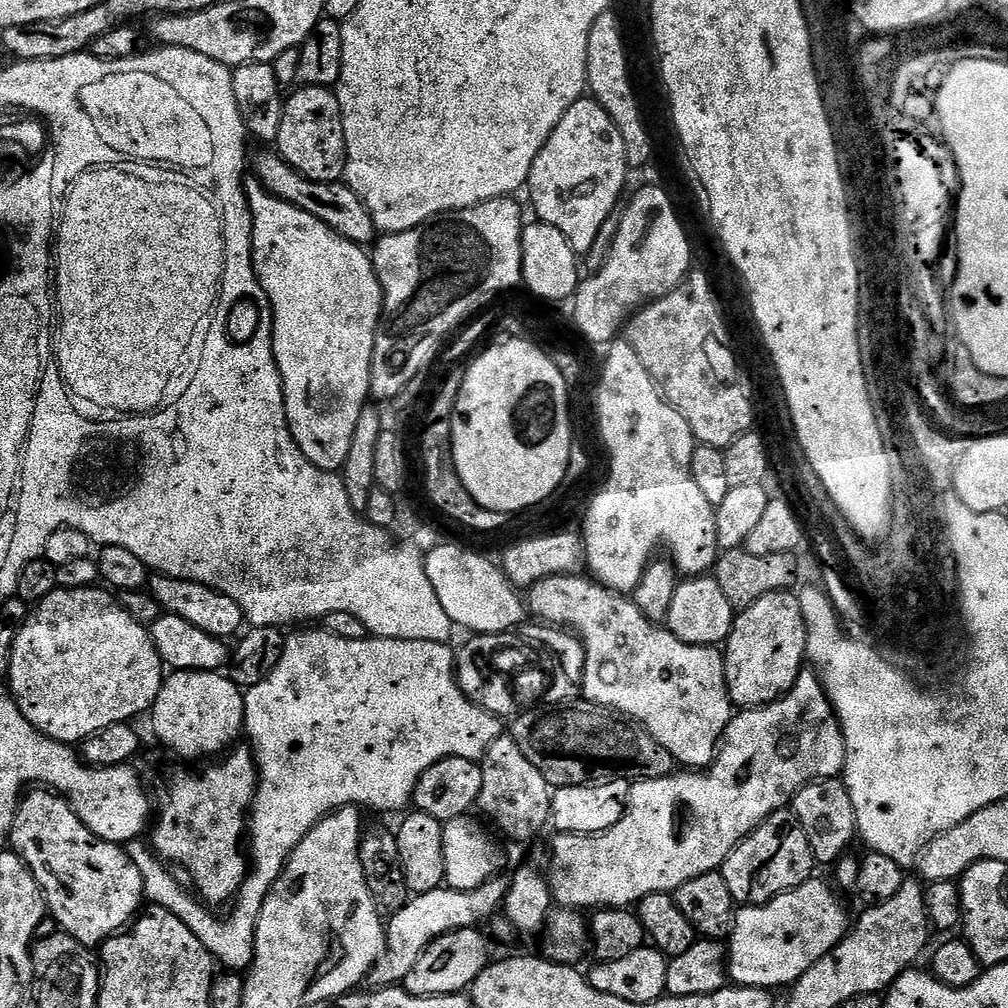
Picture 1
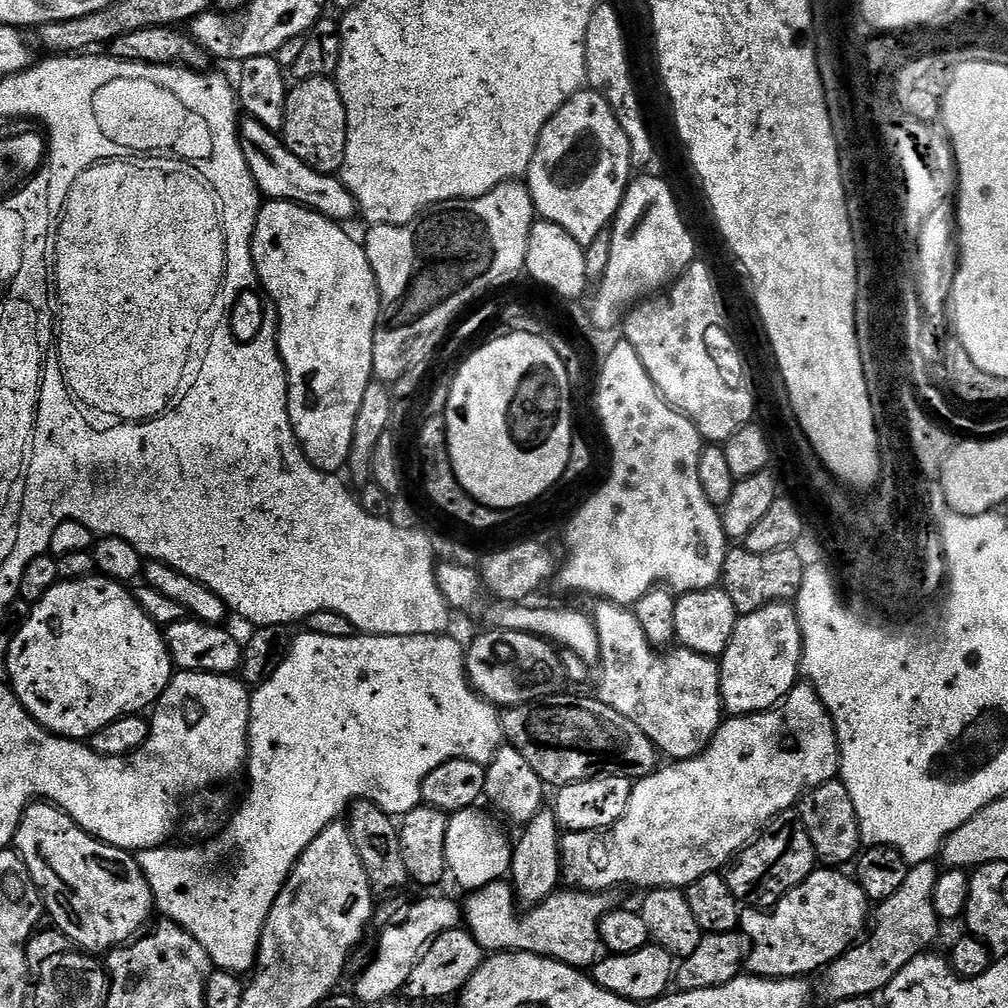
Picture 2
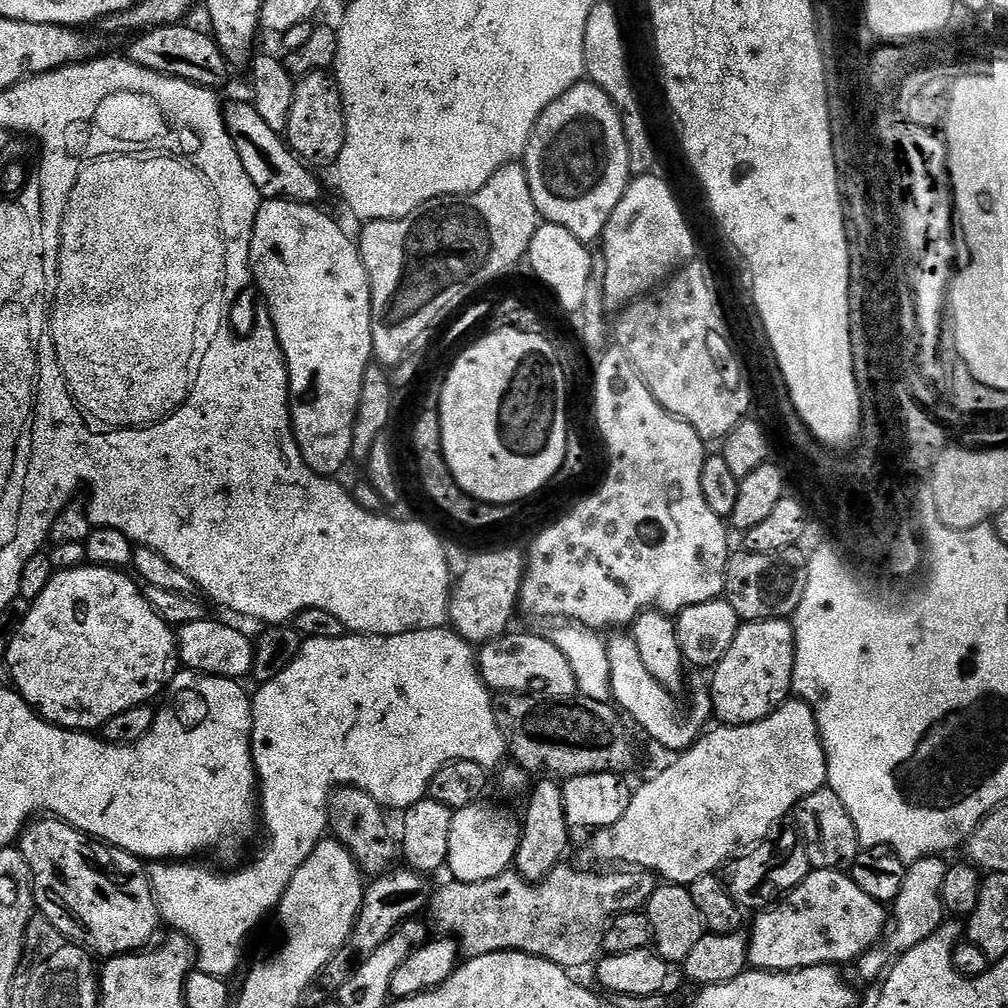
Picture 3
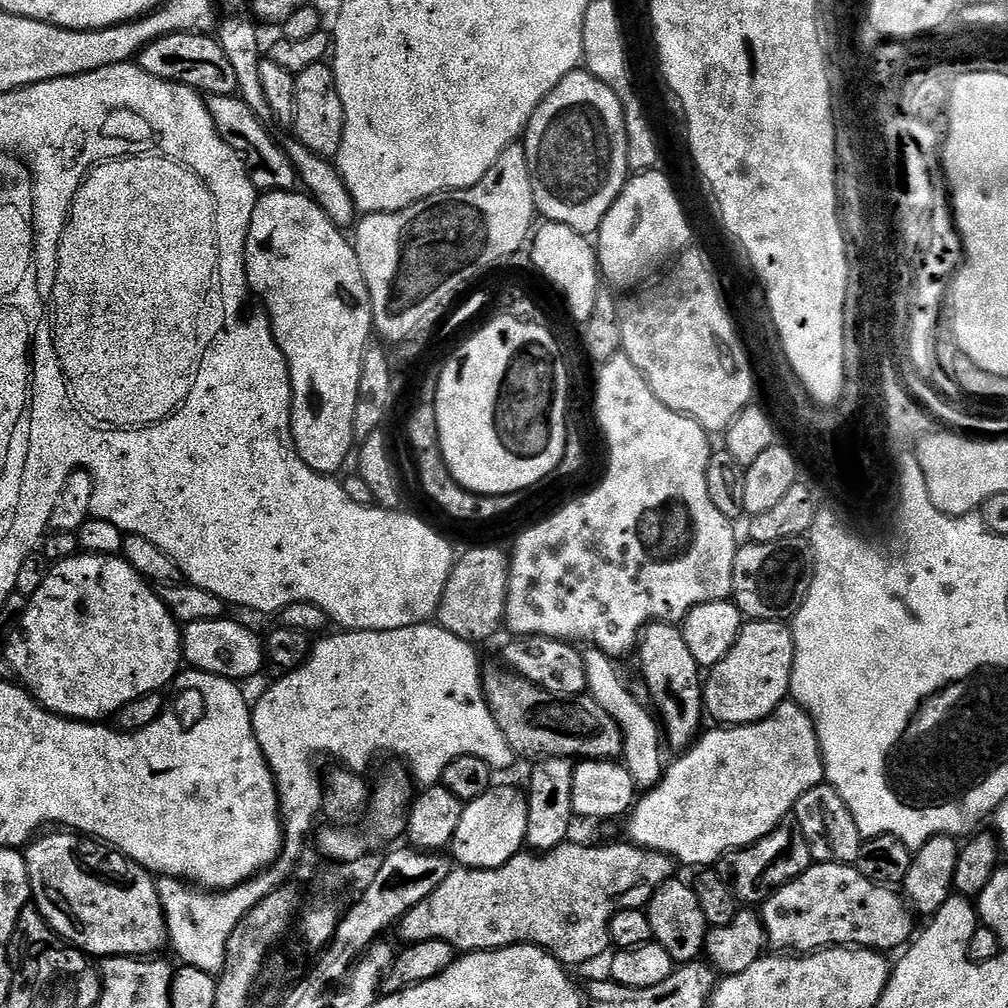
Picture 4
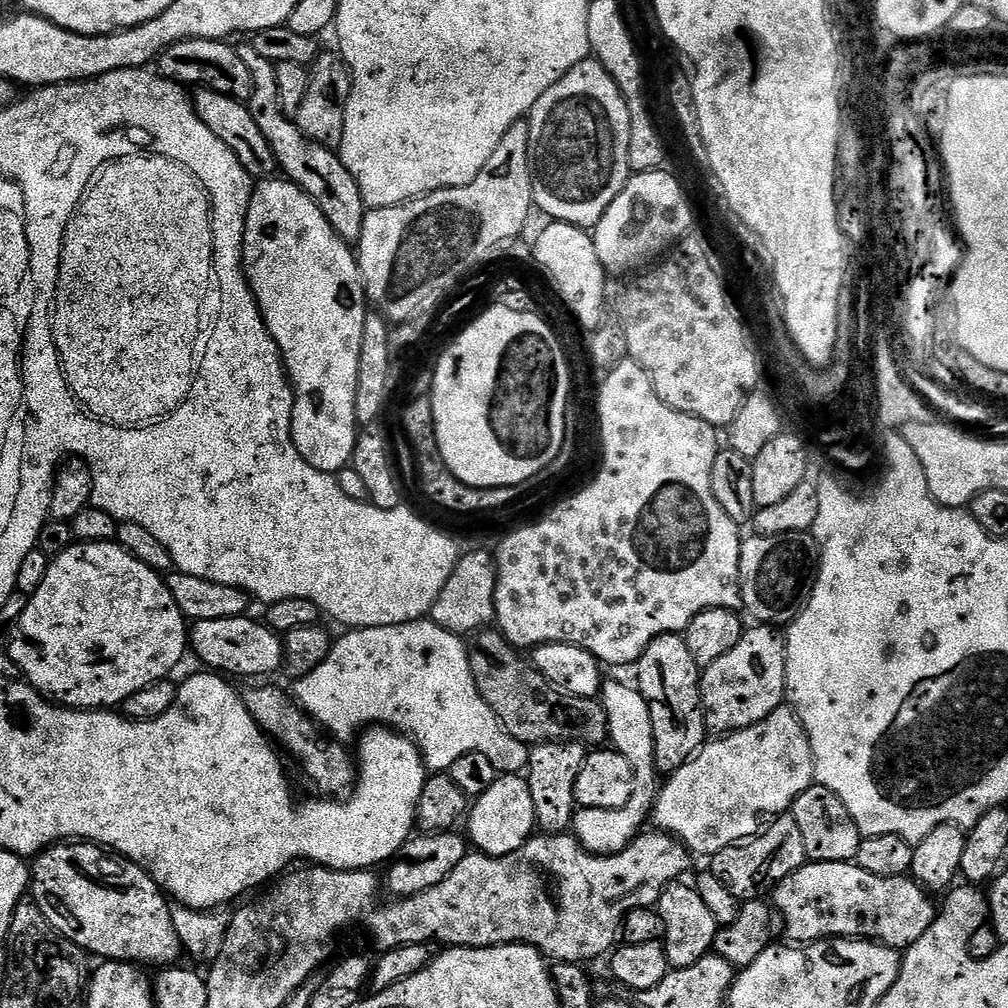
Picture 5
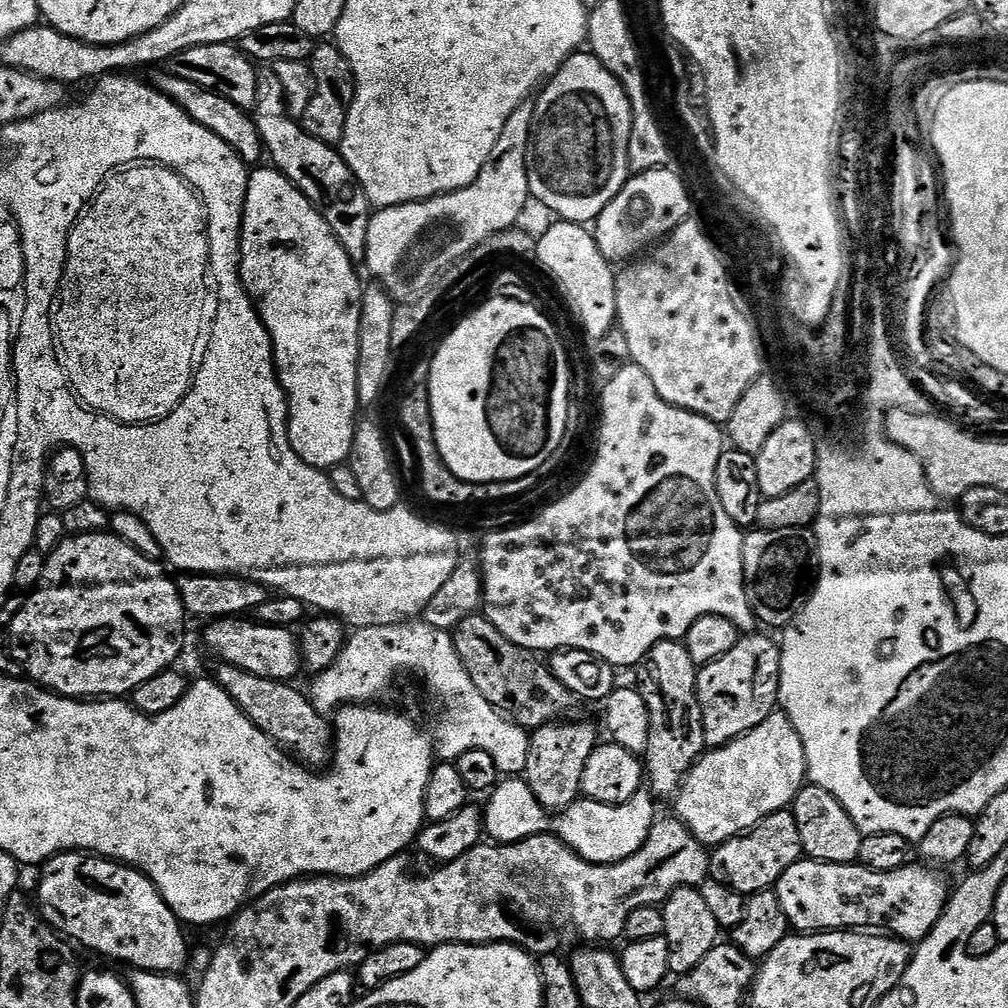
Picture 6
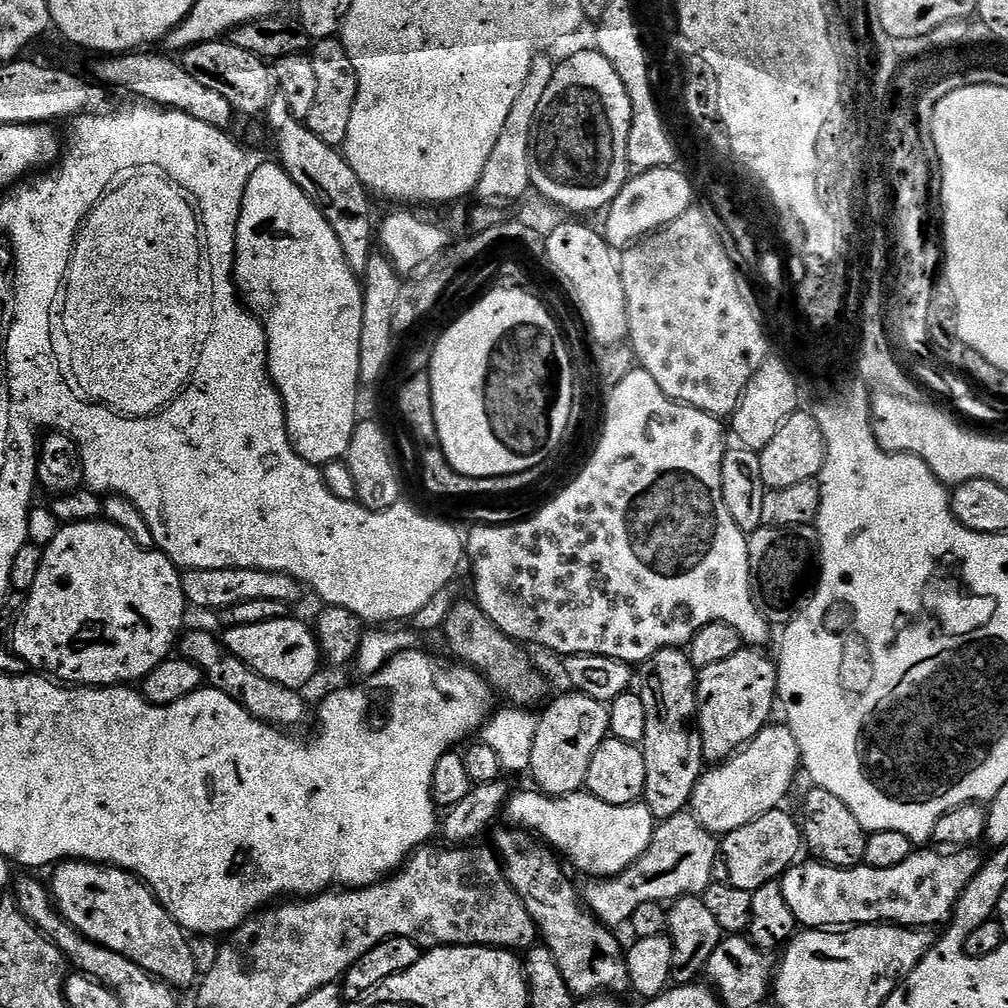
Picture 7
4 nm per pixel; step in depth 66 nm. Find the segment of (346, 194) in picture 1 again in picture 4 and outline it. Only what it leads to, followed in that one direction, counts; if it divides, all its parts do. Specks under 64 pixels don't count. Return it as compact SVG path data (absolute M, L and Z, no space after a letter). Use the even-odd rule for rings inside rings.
M239 95L208 96L206 103L221 138L228 143L230 150L234 150L234 154L238 154L250 174L250 182L254 182L254 186L261 193L291 192L297 187L296 168L292 165L287 151L276 145L275 138L268 133L269 125L259 120L254 110L250 110L250 106L246 106L246 102L240 99Z

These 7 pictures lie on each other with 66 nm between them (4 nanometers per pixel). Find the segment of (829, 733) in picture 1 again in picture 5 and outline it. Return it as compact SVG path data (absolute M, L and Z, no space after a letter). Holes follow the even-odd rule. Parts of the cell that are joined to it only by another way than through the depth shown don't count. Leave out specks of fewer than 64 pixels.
M781 706L754 726L709 739L692 759L665 779L668 780L665 784L663 781L650 816L653 821L656 819L655 827L659 831L675 836L688 847L689 853L711 858L715 852L756 835L763 816L775 818L787 813L798 794L815 779L816 759L810 750L810 738L791 707Z

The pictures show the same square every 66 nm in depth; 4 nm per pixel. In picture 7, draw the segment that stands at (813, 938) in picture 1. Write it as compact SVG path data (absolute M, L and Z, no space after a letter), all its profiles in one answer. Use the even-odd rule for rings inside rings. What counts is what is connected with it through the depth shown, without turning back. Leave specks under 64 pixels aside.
M964 846L959 850L936 850L940 852L924 851L928 850L913 851L912 856L906 858L906 862L901 862L890 870L867 866L835 868L819 862L797 862L779 879L782 895L785 896L786 906L790 906L797 925L808 930L836 930L841 926L862 924L899 924L902 928L928 930L933 927L931 924L943 925L951 917L962 890L966 890L968 883L980 873L982 856L979 856L977 849L972 846Z

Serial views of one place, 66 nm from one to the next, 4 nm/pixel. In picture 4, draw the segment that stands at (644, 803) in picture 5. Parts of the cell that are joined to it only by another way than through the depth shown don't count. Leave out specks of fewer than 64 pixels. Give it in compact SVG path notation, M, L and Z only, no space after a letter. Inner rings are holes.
M589 647L583 653L583 658L587 674L587 691L592 699L598 702L599 705L610 713L618 722L618 726L623 732L622 763L631 778L634 779L636 790L642 794L648 792L660 781L661 776L663 776L666 771L665 761L660 761L660 744L662 748L661 725L659 724L657 717L653 715L649 709L648 713L647 710L640 705L639 700L626 688L614 666L615 661L611 657L605 655L602 651L598 651L598 649L594 647Z

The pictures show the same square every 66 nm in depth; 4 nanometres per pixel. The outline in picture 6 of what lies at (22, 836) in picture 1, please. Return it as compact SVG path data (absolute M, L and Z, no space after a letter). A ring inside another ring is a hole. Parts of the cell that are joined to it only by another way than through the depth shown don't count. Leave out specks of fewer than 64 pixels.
M60 852L57 856L49 856L43 861L44 873L40 876L40 904L38 900L38 911L44 917L46 923L55 928L61 936L69 941L81 944L84 948L89 948L92 952L97 952L100 956L109 956L112 960L121 960L122 963L128 964L132 968L141 968L147 972L167 972L169 974L183 973L183 968L187 969L190 964L190 943L184 937L185 929L182 927L181 920L176 917L166 906L164 899L160 897L160 891L152 885L150 877L139 872L136 868L130 868L126 864L119 863L115 860L109 860L107 856L97 856L91 852Z

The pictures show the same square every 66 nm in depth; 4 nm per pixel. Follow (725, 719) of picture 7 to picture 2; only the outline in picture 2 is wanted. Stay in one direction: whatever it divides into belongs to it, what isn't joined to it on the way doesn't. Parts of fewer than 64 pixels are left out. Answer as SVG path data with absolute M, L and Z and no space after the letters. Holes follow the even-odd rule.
M791 603L762 606L762 610L745 612L734 626L734 634L726 646L720 662L720 689L725 713L732 716L752 716L755 712L768 712L775 708L788 691L795 688L802 676L804 639L800 633L800 619Z

